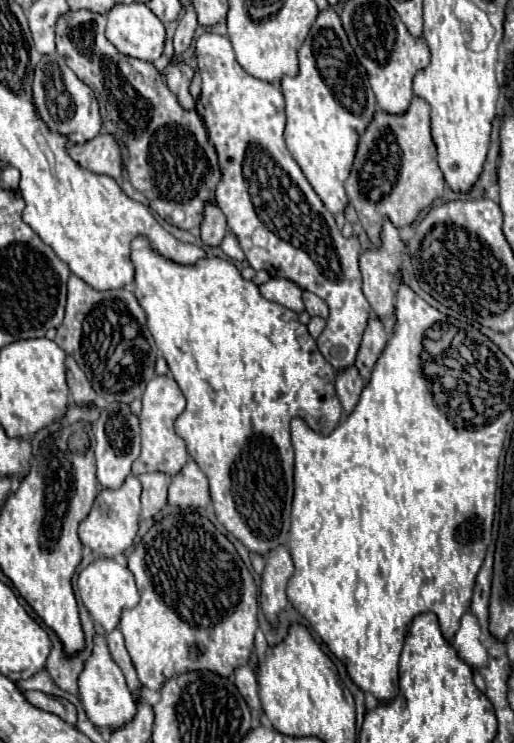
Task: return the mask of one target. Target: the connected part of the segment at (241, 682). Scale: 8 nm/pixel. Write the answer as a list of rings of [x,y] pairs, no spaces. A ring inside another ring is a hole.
[[[249,665],[237,667],[235,669],[235,685],[239,689],[239,693],[245,697],[247,705],[253,709],[261,709],[261,701],[259,701],[259,693],[257,693],[257,677],[253,673],[253,669]]]

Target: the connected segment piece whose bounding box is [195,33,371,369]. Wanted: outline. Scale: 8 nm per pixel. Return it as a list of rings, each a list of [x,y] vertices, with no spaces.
[[[205,33],[197,39],[197,63],[199,63],[199,75],[203,79],[203,85],[201,85],[201,97],[197,99],[197,113],[199,117],[205,121],[205,127],[207,127],[207,133],[209,133],[209,143],[213,145],[217,157],[219,157],[219,165],[221,165],[221,179],[217,183],[217,191],[215,191],[215,199],[217,199],[217,205],[221,205],[221,211],[225,213],[227,217],[227,225],[229,229],[239,237],[239,243],[245,251],[245,257],[249,261],[249,265],[255,269],[255,271],[269,271],[269,275],[273,277],[283,277],[283,279],[289,279],[293,283],[297,283],[301,289],[305,291],[311,291],[315,293],[317,297],[321,297],[327,307],[329,307],[329,317],[327,317],[327,327],[323,329],[323,333],[317,337],[317,345],[319,345],[319,351],[323,353],[323,357],[335,367],[335,369],[345,369],[345,365],[353,365],[353,357],[357,355],[357,345],[361,343],[361,333],[365,331],[365,321],[369,319],[369,313],[371,313],[371,305],[367,303],[363,291],[361,291],[361,271],[357,269],[357,257],[361,255],[361,245],[357,241],[357,237],[349,237],[345,239],[341,235],[341,231],[337,229],[335,225],[335,219],[333,219],[333,213],[325,209],[323,201],[317,197],[317,193],[313,191],[313,187],[309,185],[309,181],[305,179],[303,171],[299,169],[299,165],[295,163],[295,159],[291,157],[291,153],[287,151],[287,145],[285,145],[285,139],[283,139],[283,129],[285,129],[285,101],[281,97],[281,91],[277,85],[269,83],[269,81],[263,81],[263,79],[257,79],[253,75],[249,75],[235,59],[235,51],[231,47],[231,41],[229,37],[225,35],[213,35],[213,33]]]

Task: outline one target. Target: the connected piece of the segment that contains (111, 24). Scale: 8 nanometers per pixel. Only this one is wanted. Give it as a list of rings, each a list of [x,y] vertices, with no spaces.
[[[117,3],[107,13],[107,39],[129,57],[137,57],[143,61],[155,61],[163,53],[163,41],[165,41],[165,27],[161,19],[145,5],[145,3]]]

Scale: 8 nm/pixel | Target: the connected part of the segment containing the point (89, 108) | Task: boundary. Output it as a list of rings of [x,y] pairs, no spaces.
[[[57,53],[43,55],[41,61],[35,67],[35,79],[33,79],[33,97],[37,111],[41,113],[41,119],[53,129],[69,137],[71,143],[85,143],[101,131],[101,117],[99,117],[99,105],[93,95],[93,89],[85,85],[65,63],[63,57]]]

